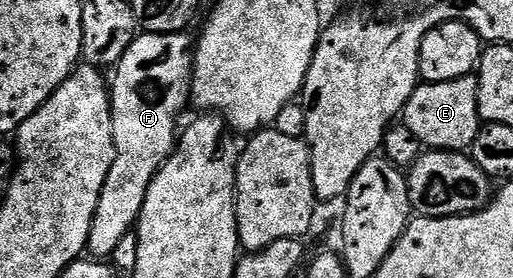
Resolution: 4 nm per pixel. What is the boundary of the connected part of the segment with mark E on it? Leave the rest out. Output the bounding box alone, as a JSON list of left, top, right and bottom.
[403,75,483,153]

